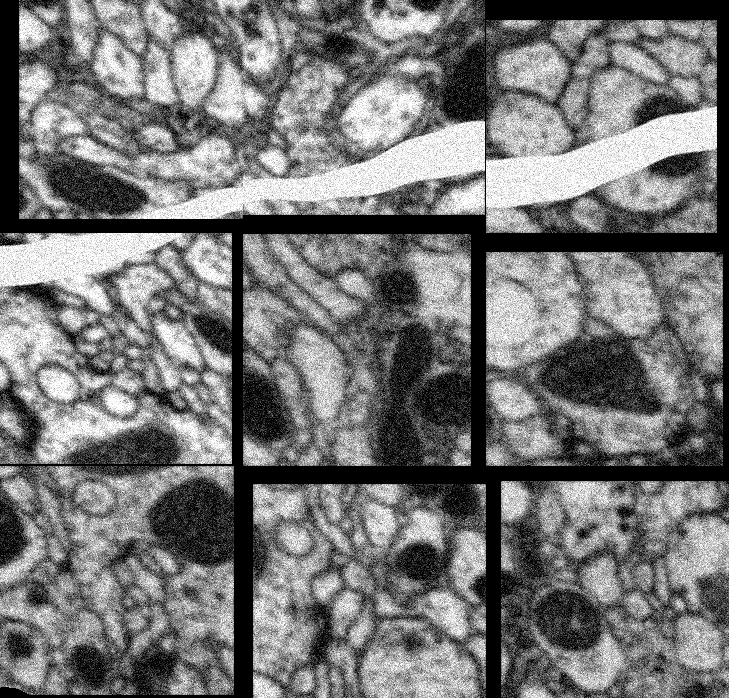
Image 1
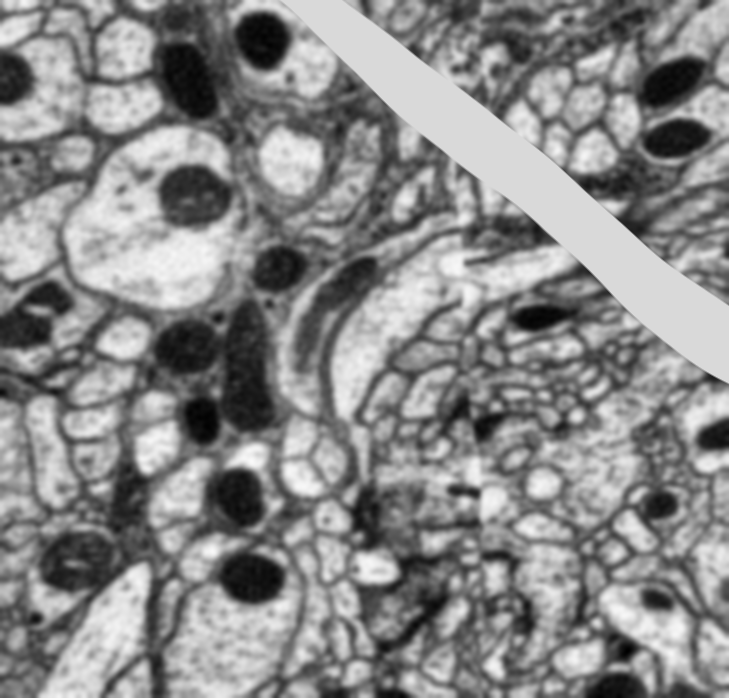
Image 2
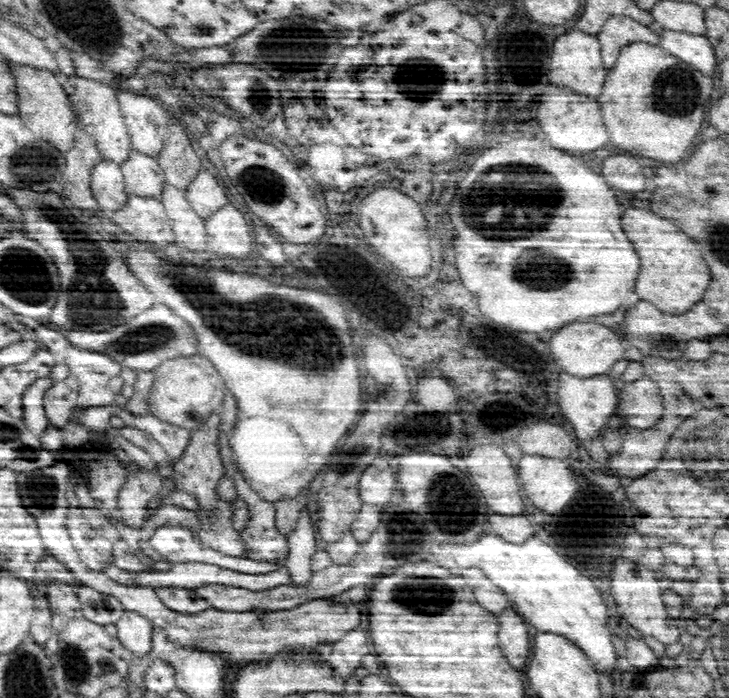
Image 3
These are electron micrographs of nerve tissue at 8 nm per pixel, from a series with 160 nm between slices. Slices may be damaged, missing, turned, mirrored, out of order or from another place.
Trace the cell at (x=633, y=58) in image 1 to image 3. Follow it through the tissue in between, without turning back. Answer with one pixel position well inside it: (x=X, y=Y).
(x=697, y=49)

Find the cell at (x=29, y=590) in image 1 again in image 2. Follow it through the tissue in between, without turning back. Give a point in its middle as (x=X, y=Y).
(x=572, y=661)

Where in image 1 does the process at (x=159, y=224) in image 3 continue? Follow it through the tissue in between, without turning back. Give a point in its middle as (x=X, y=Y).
(x=120, y=70)

